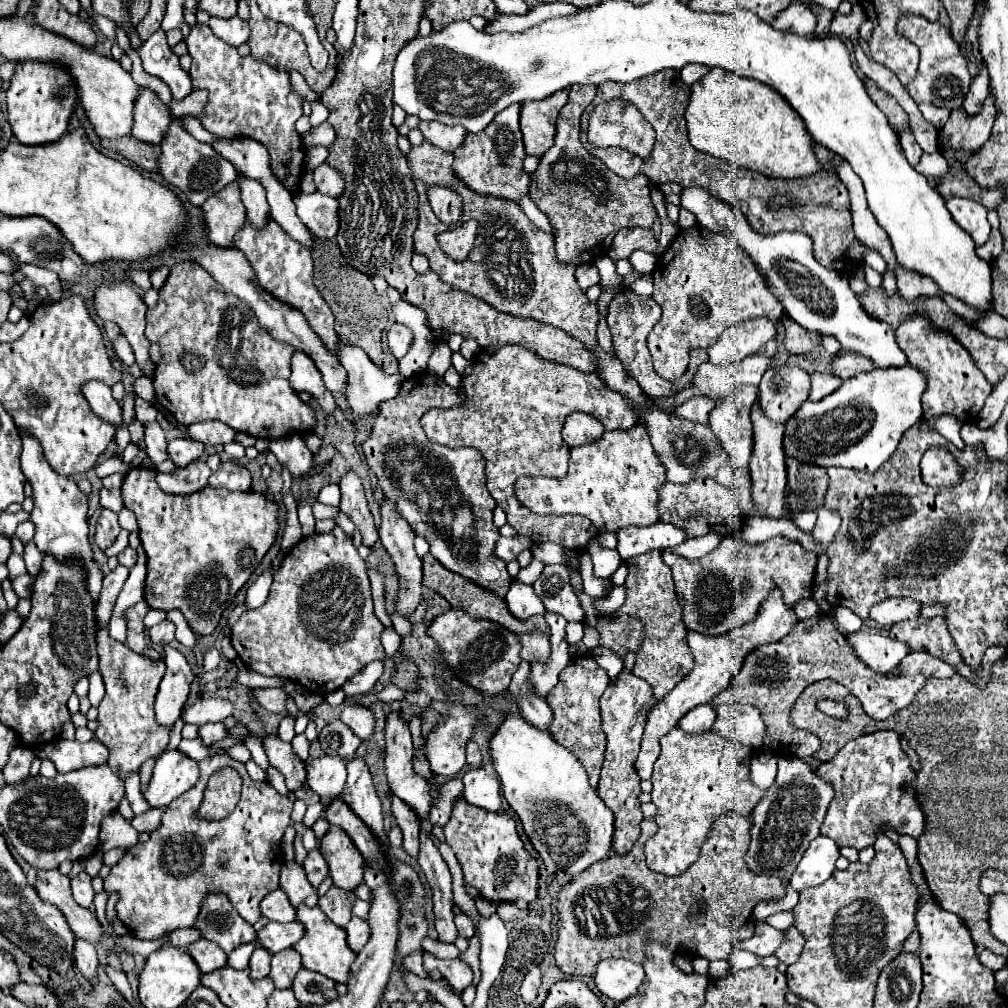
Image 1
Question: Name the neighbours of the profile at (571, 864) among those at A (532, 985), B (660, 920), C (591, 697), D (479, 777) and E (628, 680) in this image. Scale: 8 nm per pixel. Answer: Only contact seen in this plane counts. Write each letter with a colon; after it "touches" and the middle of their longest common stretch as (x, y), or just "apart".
A: apart
B: touches (591, 864)
C: touches (576, 757)
D: touches (499, 783)
E: touches (613, 818)

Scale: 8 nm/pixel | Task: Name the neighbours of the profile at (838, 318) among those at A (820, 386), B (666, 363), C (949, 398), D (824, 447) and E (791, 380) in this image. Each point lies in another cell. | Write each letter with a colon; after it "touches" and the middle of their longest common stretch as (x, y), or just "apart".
A: apart
B: touches (751, 260)
C: touches (899, 347)
D: touches (891, 367)
E: apart

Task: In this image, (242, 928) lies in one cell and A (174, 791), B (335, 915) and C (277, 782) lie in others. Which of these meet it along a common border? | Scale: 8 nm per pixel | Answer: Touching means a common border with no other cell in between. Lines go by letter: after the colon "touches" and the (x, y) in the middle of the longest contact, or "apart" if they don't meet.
A: apart
B: apart
C: apart

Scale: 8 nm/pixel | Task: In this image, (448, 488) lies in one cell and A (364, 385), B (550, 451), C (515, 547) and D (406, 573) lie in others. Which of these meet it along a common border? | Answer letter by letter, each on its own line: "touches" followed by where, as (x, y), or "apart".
A: touches (392, 398)
B: touches (459, 447)
C: touches (493, 553)
D: touches (400, 515)

